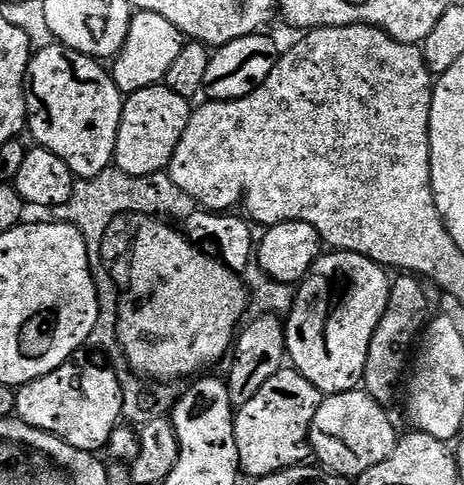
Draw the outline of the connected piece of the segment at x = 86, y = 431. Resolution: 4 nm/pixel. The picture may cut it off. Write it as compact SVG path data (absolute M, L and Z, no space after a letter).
M78 351L69 360L51 371L45 377L35 379L31 383L20 386L17 389L17 411L16 420L27 423L39 431L47 431L59 439L63 439L71 447L79 451L87 451L96 454L113 437L117 429L117 421L122 420L121 403L123 390L118 370L108 369L101 360L102 354L97 351Z

